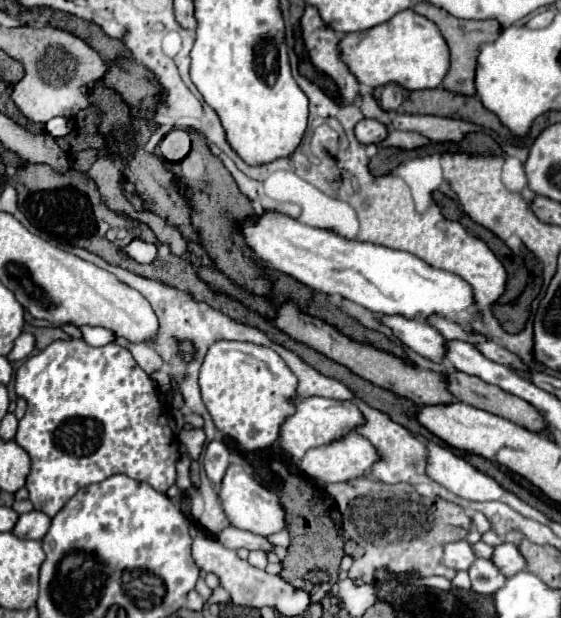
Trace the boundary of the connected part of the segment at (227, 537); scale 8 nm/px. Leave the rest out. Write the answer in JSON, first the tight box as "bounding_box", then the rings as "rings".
{"bounding_box":[218,526,270,550],"rings":[[[226,526],[218,536],[218,542],[224,544],[226,548],[238,550],[238,548],[248,548],[248,550],[270,550],[270,542],[264,536],[256,536],[252,532],[244,532],[244,530],[236,530],[234,526]]]}

